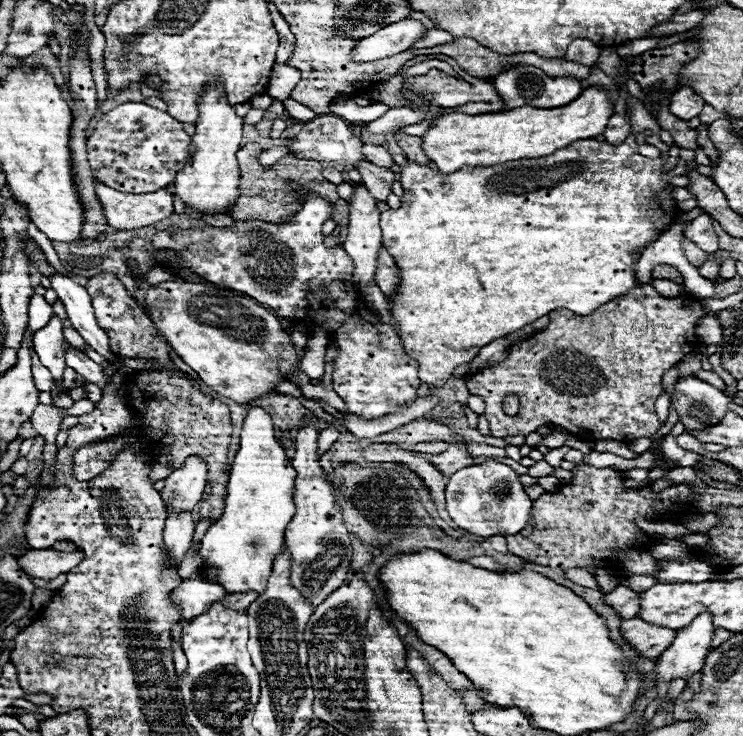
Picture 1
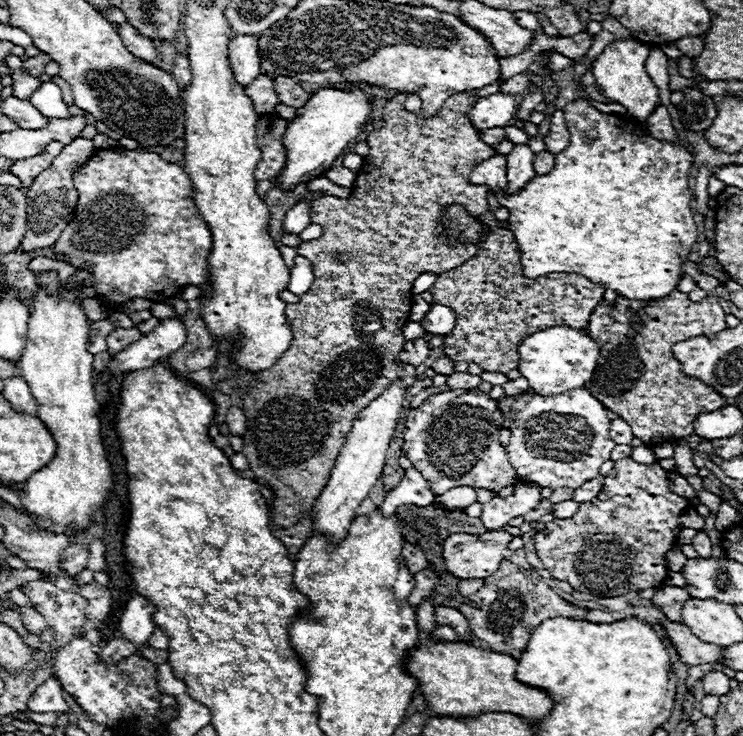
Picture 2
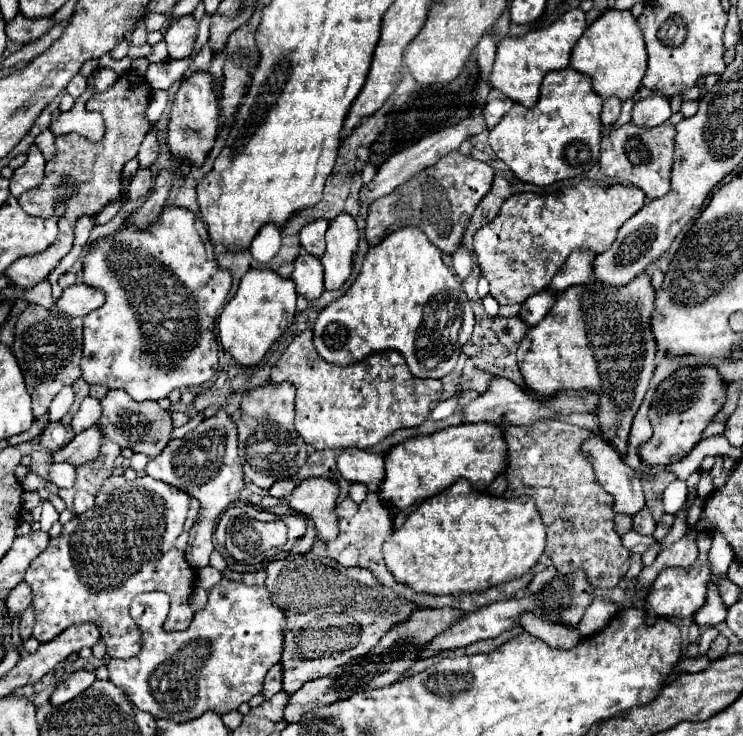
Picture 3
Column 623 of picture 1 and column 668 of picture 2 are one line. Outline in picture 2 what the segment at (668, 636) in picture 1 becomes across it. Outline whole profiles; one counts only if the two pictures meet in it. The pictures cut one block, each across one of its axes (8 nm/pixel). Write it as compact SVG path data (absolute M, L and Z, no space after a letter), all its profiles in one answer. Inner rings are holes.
M664 622L666 634L670 636L670 640L674 642L680 660L688 666L698 666L698 664L714 664L718 660L724 660L722 656L722 648L716 644L708 644L702 642L698 636L692 634L692 630L684 624L676 624L676 622Z

